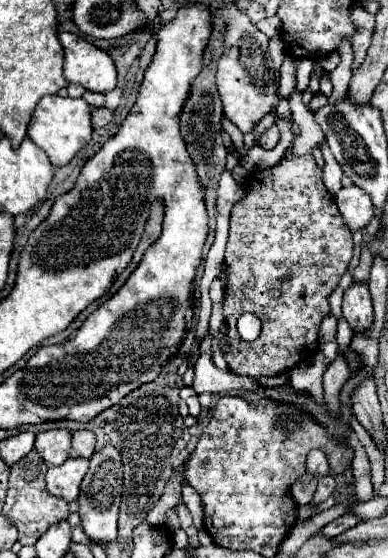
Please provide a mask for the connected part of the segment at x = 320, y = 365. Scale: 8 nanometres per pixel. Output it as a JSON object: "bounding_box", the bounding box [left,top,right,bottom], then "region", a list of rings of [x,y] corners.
{"bounding_box":[290,353,331,405],"region":[[[317,353],[314,365],[304,363],[295,365],[290,369],[290,383],[295,389],[306,390],[314,395],[318,404],[324,405],[323,375],[331,361]]]}

